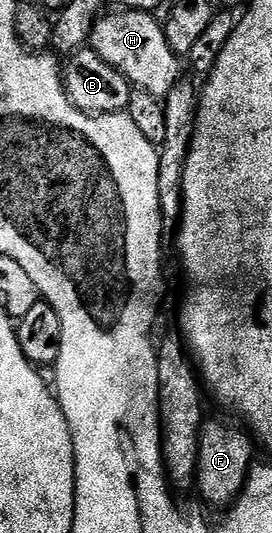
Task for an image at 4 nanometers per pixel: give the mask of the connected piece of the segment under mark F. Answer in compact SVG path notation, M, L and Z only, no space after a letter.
M209 418L200 428L194 487L200 490L201 497L212 507L227 508L242 494L244 482L248 479L248 472L254 463L253 440L249 432L244 431L239 431L232 423L223 423L220 419L212 418Z

